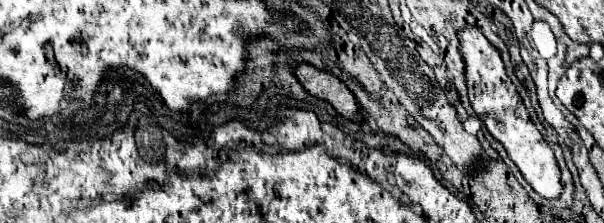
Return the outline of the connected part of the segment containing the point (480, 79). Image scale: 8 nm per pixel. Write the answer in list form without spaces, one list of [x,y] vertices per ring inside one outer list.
[[[466,27],[458,33],[458,37],[462,45],[460,53],[464,55],[464,61],[468,65],[466,83],[468,83],[470,105],[474,107],[476,115],[484,121],[488,133],[504,145],[510,159],[518,165],[530,187],[544,199],[558,199],[564,189],[560,181],[560,167],[556,163],[552,149],[548,147],[548,143],[532,123],[522,97],[518,95],[516,87],[506,75],[498,49],[482,35],[478,27]]]

